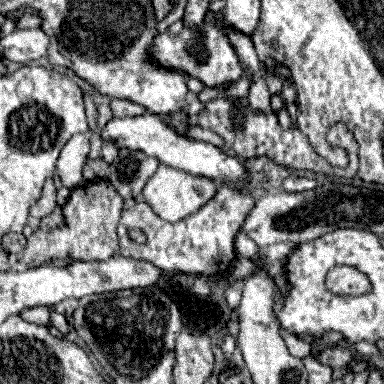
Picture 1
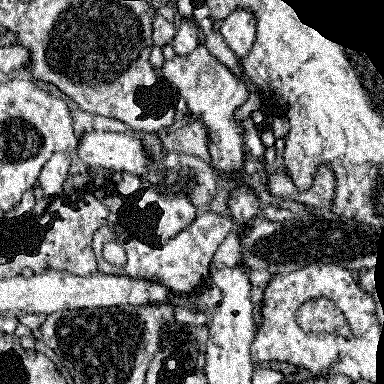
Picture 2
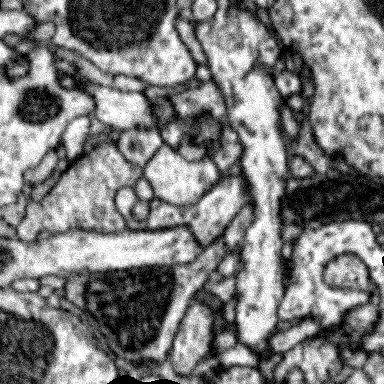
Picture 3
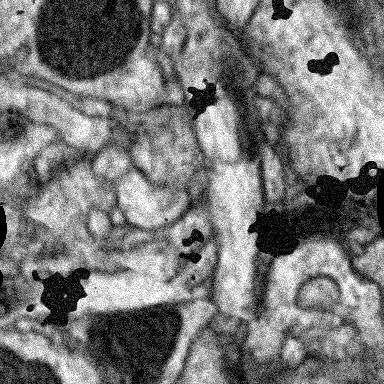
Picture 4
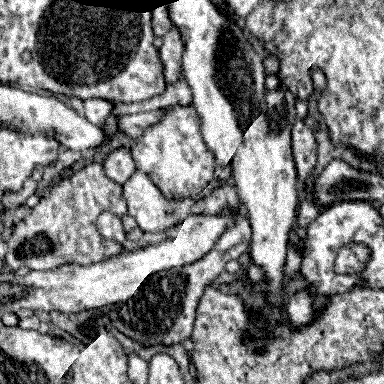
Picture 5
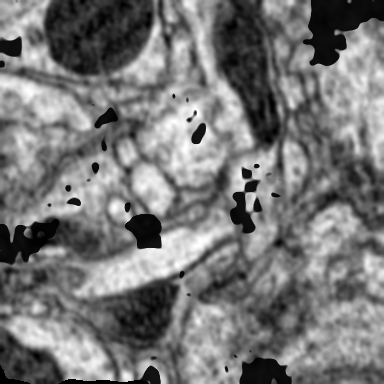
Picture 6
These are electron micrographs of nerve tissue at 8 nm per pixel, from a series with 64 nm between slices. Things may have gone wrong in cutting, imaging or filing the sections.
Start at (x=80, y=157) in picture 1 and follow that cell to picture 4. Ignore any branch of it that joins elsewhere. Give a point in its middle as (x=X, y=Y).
(x=43, y=162)

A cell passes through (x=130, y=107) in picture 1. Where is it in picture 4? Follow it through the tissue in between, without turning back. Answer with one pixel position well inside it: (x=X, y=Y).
(x=93, y=107)

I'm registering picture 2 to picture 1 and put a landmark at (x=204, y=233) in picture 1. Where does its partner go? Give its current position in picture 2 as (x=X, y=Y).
(x=181, y=259)

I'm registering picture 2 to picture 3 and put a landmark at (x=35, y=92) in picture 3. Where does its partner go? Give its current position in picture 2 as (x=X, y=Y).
(x=11, y=129)

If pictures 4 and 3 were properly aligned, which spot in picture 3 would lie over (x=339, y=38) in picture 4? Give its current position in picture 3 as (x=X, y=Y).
(x=367, y=14)

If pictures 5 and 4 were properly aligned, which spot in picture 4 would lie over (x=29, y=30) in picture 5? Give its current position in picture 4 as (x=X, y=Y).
(x=29, y=21)

